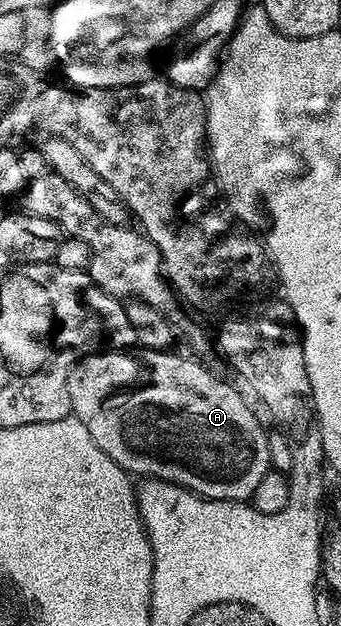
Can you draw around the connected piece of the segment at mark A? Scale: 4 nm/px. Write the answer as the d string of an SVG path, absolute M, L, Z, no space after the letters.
M103 349L95 354L84 356L70 370L68 377L68 397L73 418L80 420L88 429L92 441L96 441L96 445L100 445L100 449L104 449L104 453L108 453L108 457L112 457L112 461L116 461L116 465L120 465L131 476L142 475L141 477L146 479L159 479L202 495L205 499L249 500L256 493L256 485L260 485L260 481L264 481L264 477L272 470L268 453L267 428L262 428L261 421L254 416L254 411L246 404L245 397L232 384L225 383L218 375L213 375L197 358L189 354L177 355L176 352L177 350L174 349L169 351L142 349L137 352L139 355L130 355L134 353L126 349Z

